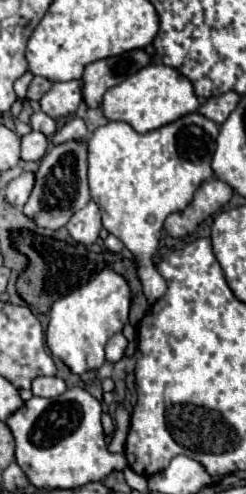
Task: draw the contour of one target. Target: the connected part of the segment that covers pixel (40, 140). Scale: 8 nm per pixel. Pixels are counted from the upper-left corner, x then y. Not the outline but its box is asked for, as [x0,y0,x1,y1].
[22,131,48,161]

